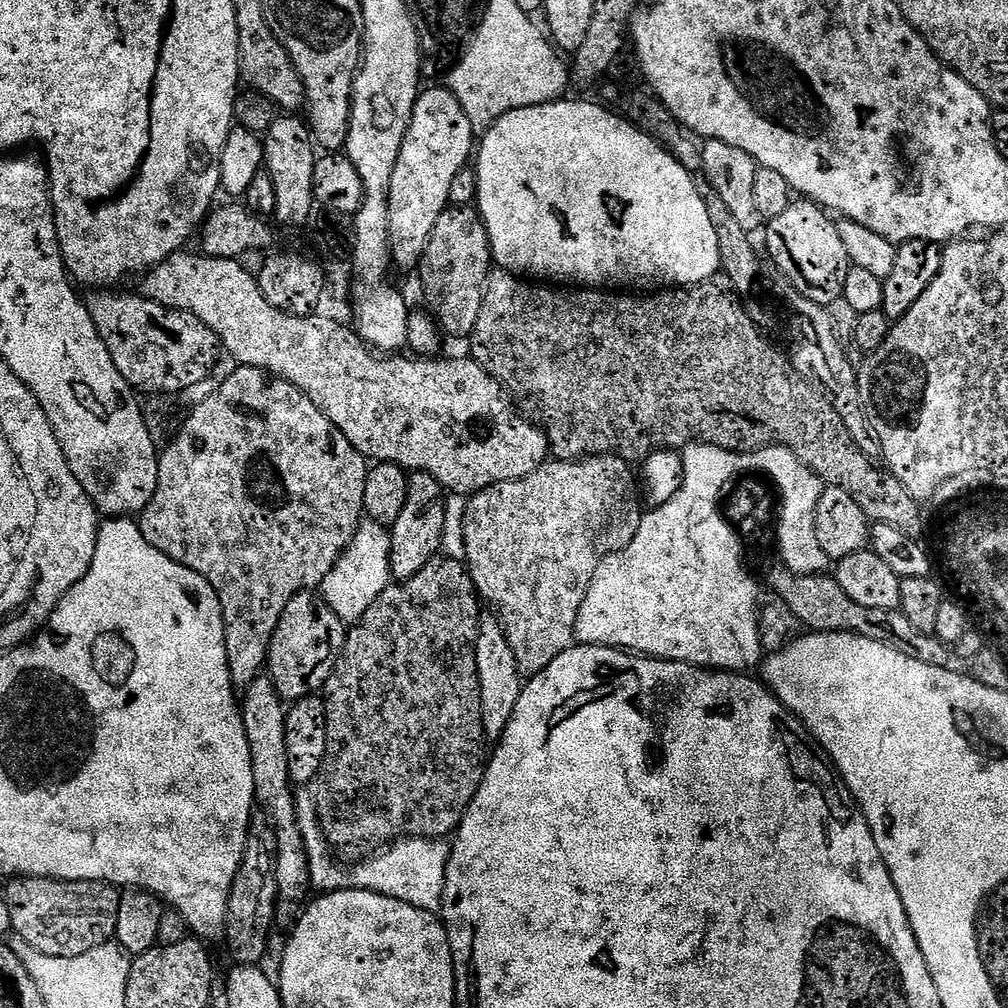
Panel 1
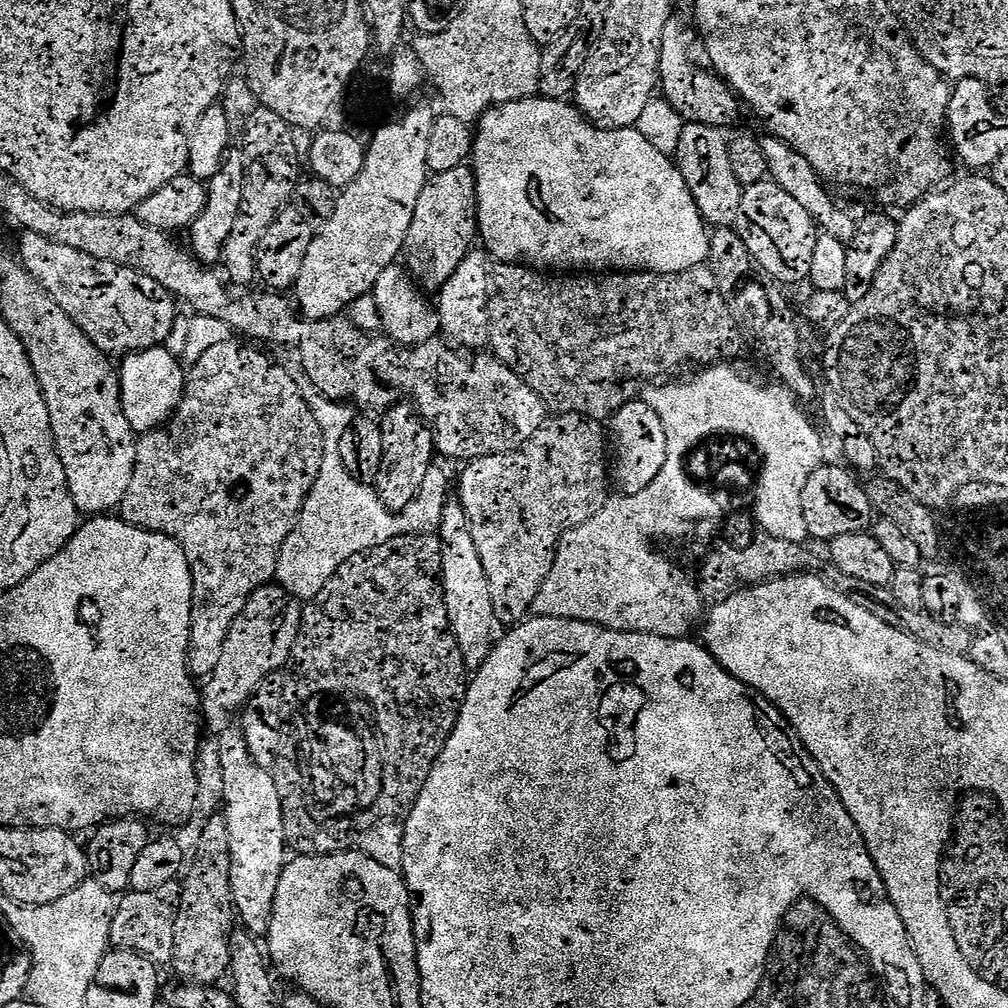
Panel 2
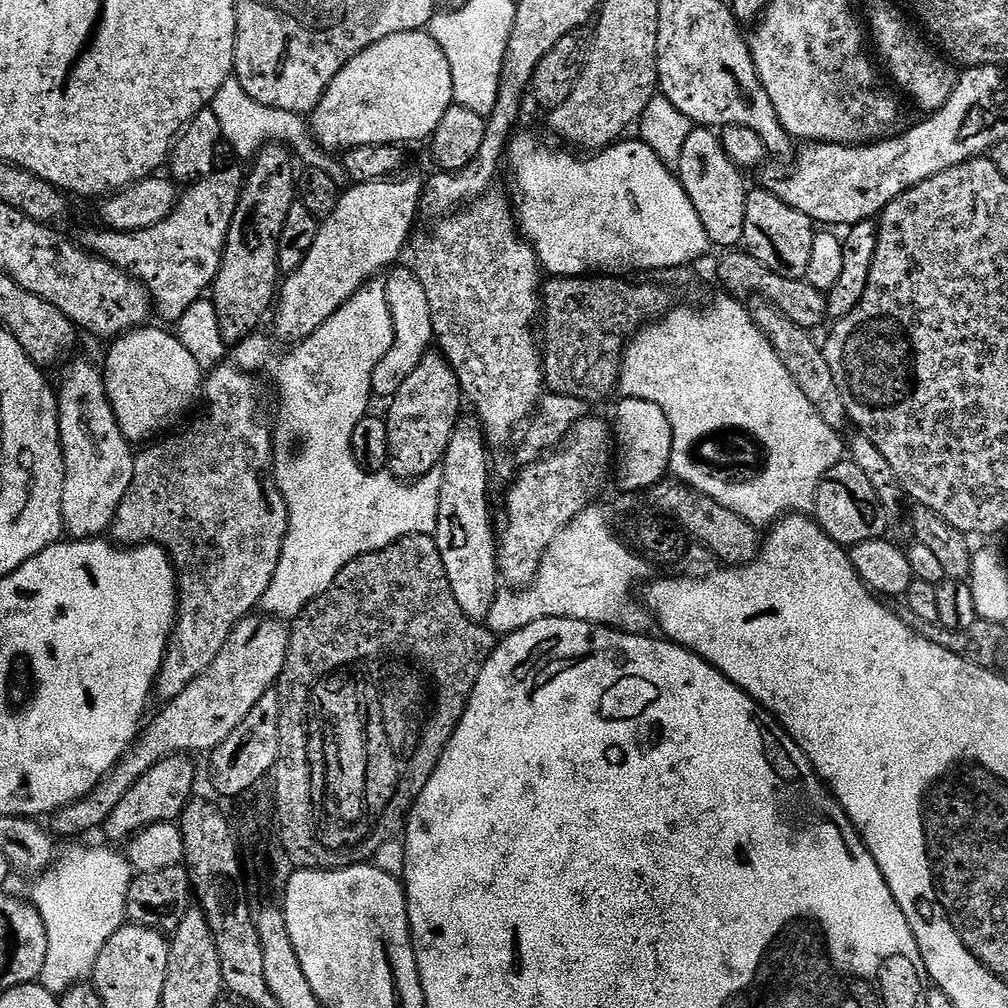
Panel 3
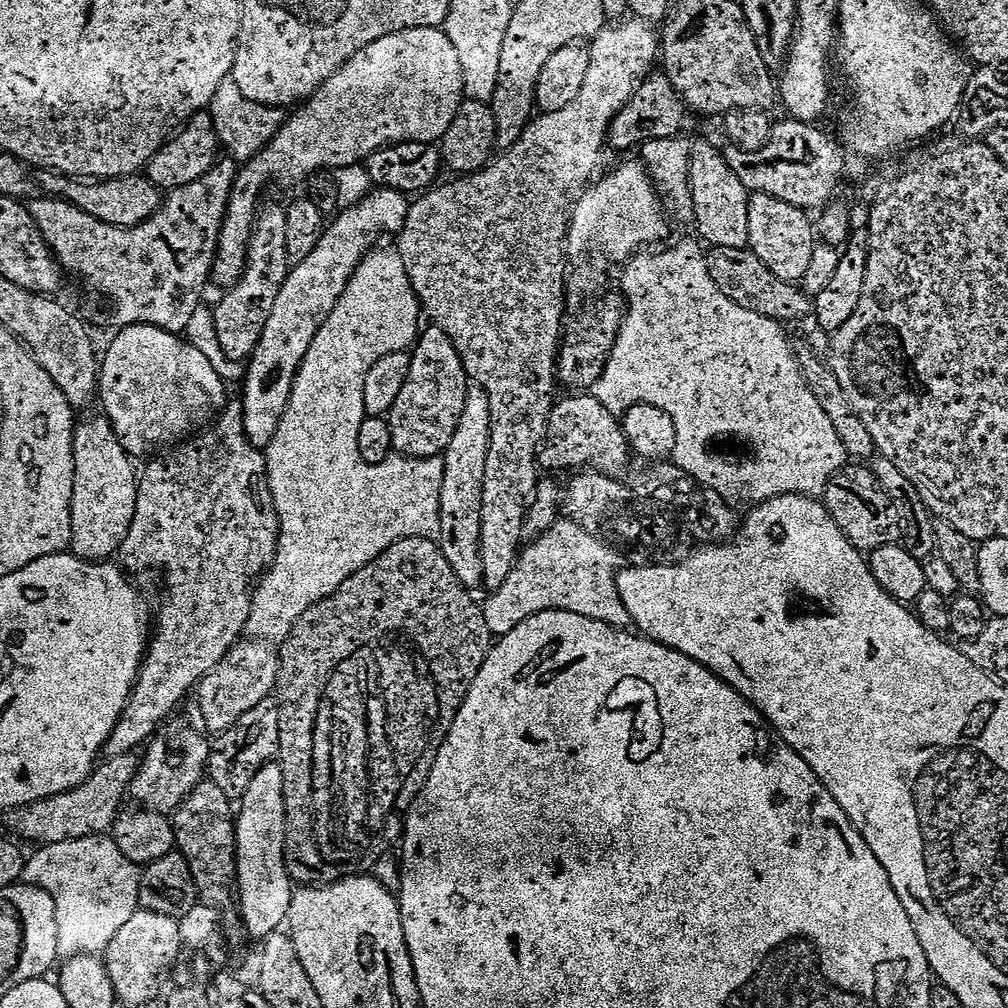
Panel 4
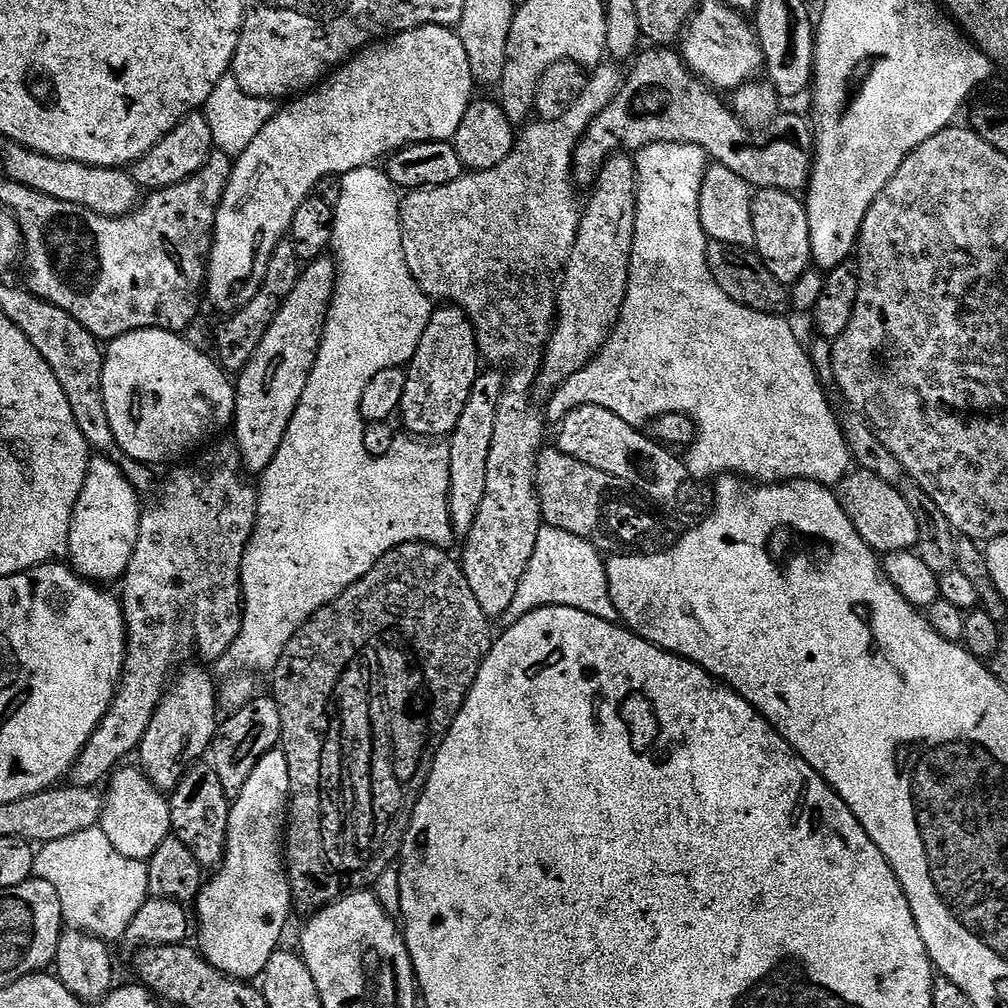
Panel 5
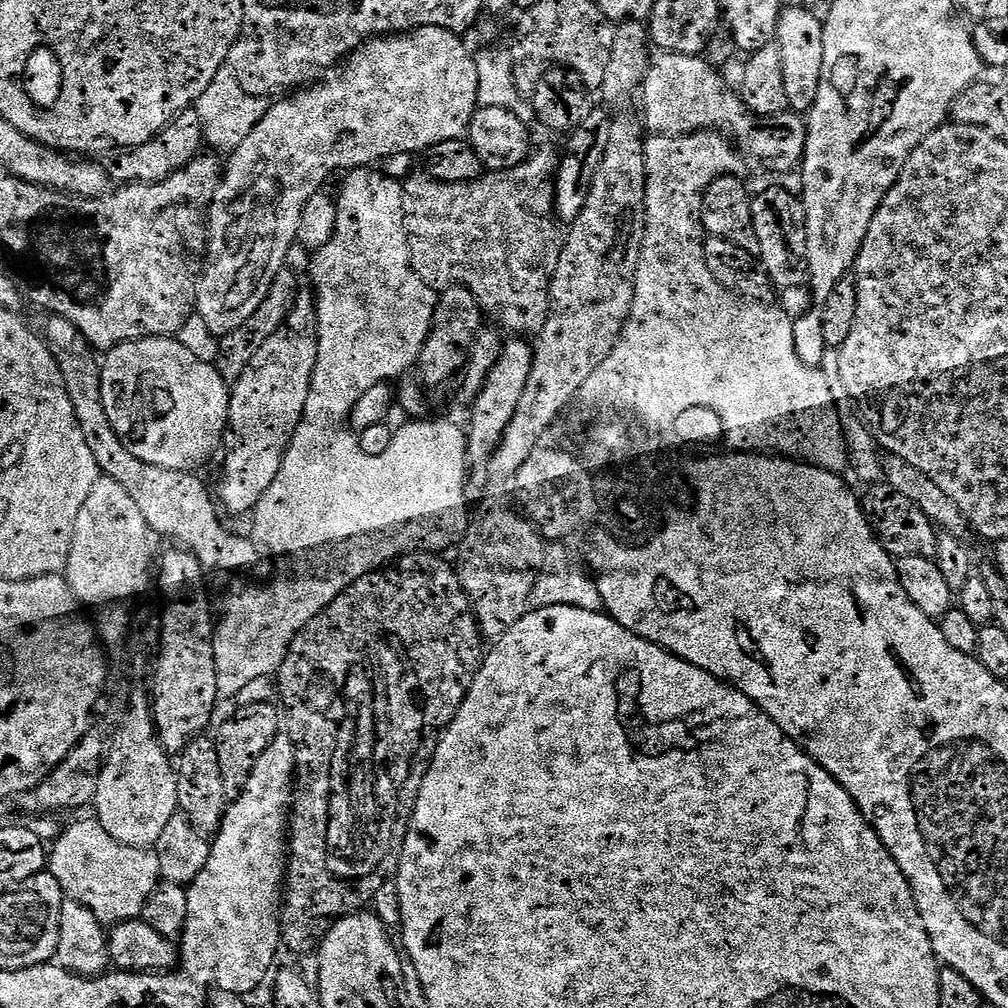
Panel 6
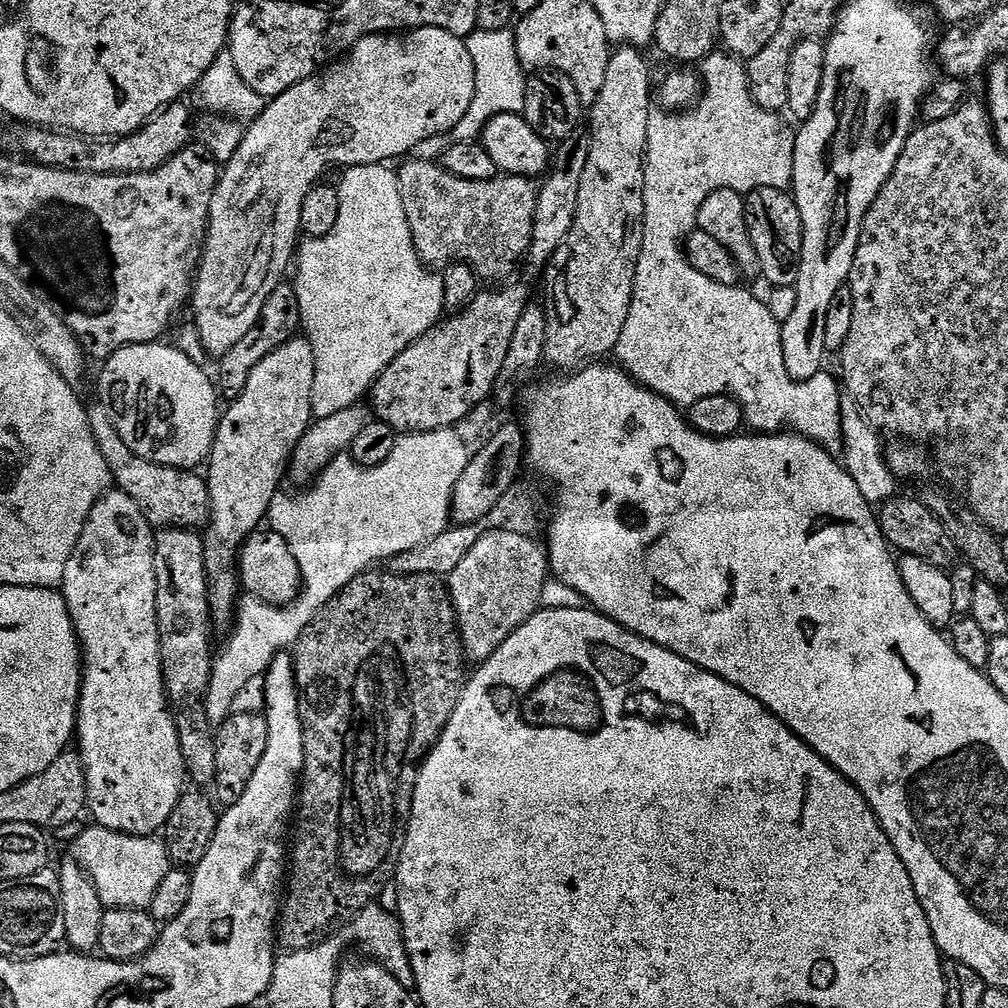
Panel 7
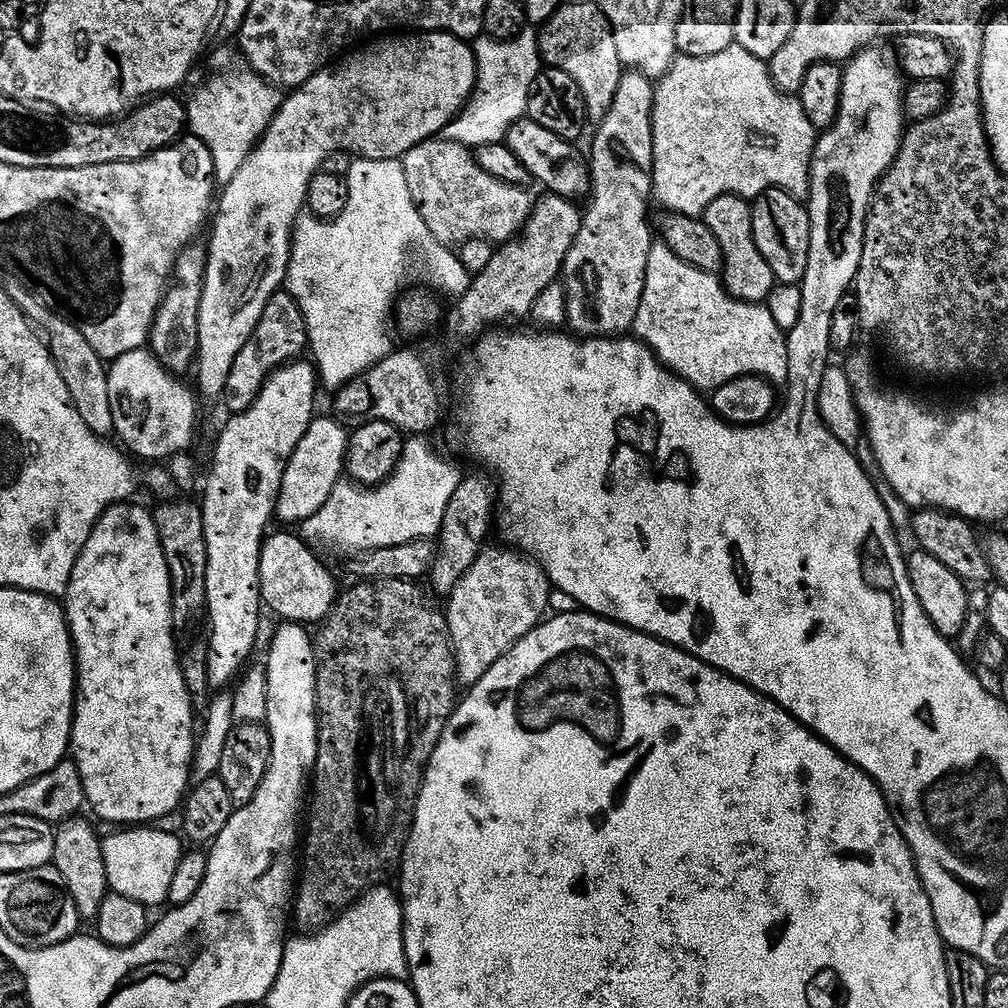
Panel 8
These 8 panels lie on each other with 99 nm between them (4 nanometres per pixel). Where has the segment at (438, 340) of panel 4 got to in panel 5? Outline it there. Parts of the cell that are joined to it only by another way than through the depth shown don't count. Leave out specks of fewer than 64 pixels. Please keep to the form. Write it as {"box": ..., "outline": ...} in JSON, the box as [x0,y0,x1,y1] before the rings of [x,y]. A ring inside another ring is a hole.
{"box":[400,305,480,440],"outline":[[[456,305],[437,307],[427,323],[426,331],[418,342],[414,358],[406,366],[406,382],[403,400],[400,404],[402,418],[408,431],[430,440],[449,437],[461,420],[462,410],[469,401],[470,390],[480,373],[480,355],[477,346],[476,332],[473,330],[468,316]]]}

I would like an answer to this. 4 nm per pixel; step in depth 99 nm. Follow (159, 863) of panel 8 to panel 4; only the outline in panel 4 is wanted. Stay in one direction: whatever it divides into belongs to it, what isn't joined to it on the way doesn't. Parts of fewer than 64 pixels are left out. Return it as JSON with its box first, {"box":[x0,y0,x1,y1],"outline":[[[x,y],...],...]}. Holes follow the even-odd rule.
{"box":[23,835,141,956],"outline":[[[107,835],[87,836],[70,842],[58,842],[57,844],[45,844],[37,847],[33,856],[27,857],[24,865],[23,879],[33,884],[36,888],[46,890],[50,898],[54,900],[56,913],[58,914],[58,946],[60,956],[100,956],[107,953],[110,942],[134,918],[134,914],[140,908],[140,878],[141,869],[122,850],[118,850],[115,839]]]}

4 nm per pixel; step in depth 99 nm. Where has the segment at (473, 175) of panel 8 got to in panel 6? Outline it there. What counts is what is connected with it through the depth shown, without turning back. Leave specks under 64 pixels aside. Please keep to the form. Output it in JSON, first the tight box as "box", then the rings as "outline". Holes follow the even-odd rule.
{"box":[403,147,562,338],"outline":[[[537,147],[518,166],[507,168],[501,172],[488,172],[479,176],[477,180],[471,180],[470,182],[458,182],[457,184],[438,182],[423,174],[412,174],[403,181],[404,225],[408,228],[408,249],[412,259],[412,269],[418,274],[418,278],[422,278],[422,282],[426,282],[431,288],[437,290],[443,290],[453,284],[460,284],[462,287],[468,288],[480,303],[485,317],[490,318],[490,316],[493,316],[497,320],[495,323],[505,333],[515,334],[520,338],[535,337],[546,326],[550,302],[552,301],[550,286],[554,278],[554,270],[558,266],[558,258],[562,247],[562,228],[556,218],[556,171],[560,165],[560,156],[557,149],[555,152],[552,148],[539,148]]]}

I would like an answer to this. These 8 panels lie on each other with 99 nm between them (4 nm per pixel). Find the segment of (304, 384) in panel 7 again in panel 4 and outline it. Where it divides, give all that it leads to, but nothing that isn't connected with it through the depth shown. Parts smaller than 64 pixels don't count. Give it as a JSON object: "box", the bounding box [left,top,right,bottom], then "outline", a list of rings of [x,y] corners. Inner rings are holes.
{"box":[243,188,409,449],"outline":[[[393,188],[373,191],[359,204],[345,207],[344,213],[325,227],[313,252],[289,271],[278,294],[278,302],[274,302],[274,310],[270,310],[266,330],[262,330],[262,342],[258,342],[243,373],[244,425],[248,441],[254,447],[267,449],[274,438],[278,422],[282,422],[282,414],[288,409],[292,387],[310,350],[310,342],[314,342],[318,330],[322,330],[326,318],[330,318],[338,298],[342,298],[364,257],[381,243],[380,232],[398,234],[402,231],[409,203],[405,193],[395,192]]]}

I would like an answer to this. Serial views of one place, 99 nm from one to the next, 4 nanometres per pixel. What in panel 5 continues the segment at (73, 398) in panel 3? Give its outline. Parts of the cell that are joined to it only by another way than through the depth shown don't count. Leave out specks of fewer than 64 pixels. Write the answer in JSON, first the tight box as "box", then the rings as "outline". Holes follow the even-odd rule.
{"box":[67,454,141,586],"outline":[[[96,454],[89,459],[86,482],[70,522],[70,542],[67,559],[74,571],[85,580],[101,586],[108,586],[111,580],[119,581],[130,566],[130,558],[138,542],[141,497],[135,486],[126,478],[120,465],[104,454]]]}

